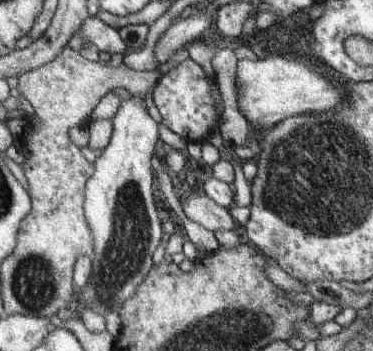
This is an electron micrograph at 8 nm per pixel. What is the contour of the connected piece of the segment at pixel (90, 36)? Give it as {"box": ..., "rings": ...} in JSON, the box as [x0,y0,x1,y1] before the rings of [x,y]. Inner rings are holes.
{"box":[78,16,128,54],"rings":[[[94,16],[88,18],[78,34],[82,38],[82,43],[85,41],[95,45],[98,51],[107,51],[109,54],[121,53],[126,54],[128,47],[118,29],[106,25],[102,19]]]}

